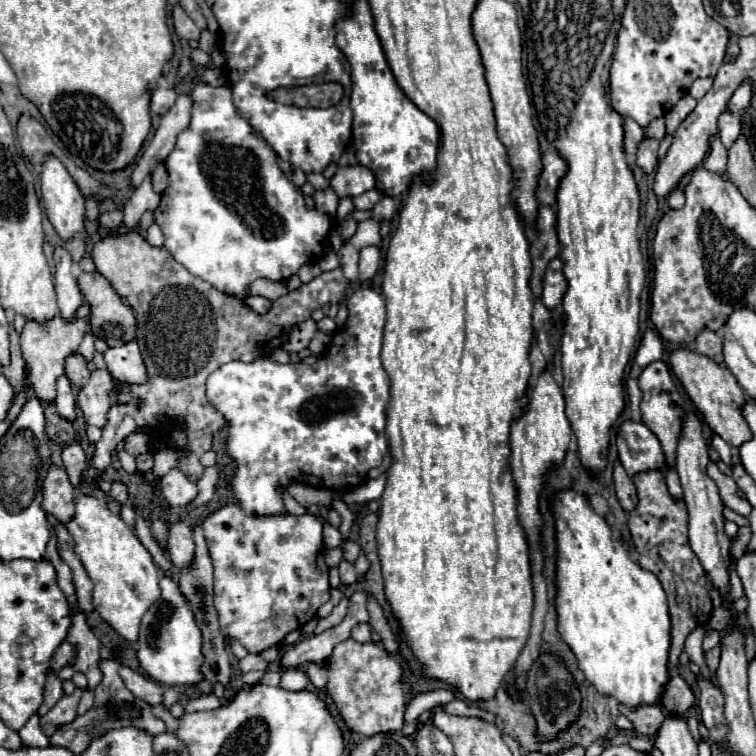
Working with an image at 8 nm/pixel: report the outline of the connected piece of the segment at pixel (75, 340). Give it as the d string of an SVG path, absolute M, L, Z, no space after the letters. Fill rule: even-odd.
M86 301L78 307L78 313L74 315L72 321L66 321L62 315L56 315L44 323L26 321L24 331L20 333L20 349L26 365L30 367L32 391L42 403L56 399L56 379L64 375L64 361L70 353L78 349L88 325L90 325L90 305Z

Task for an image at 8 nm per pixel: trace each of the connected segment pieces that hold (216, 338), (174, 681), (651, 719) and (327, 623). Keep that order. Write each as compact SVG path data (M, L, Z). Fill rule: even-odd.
M126 231L122 235L108 235L94 243L92 247L92 259L96 263L96 271L100 271L112 287L126 299L126 303L134 309L134 315L138 319L138 335L136 341L140 345L144 363L148 367L148 381L144 385L134 385L130 393L120 393L118 403L134 403L142 401L142 407L138 409L136 423L140 427L146 427L148 435L152 441L162 441L168 435L168 429L174 421L182 421L188 427L190 435L190 455L180 459L178 467L190 475L190 479L198 481L204 467L198 461L200 455L208 449L212 449L212 437L216 431L226 427L226 419L222 413L210 405L206 397L206 379L208 375L218 369L220 365L228 361L244 361L250 363L260 357L270 357L278 347L282 347L288 341L288 335L294 325L306 321L314 309L320 309L326 303L340 303L346 297L348 291L348 281L342 273L342 269L332 269L324 271L318 277L314 277L310 283L300 285L298 289L282 295L272 303L272 307L266 313L254 313L244 301L238 297L226 295L218 289L214 289L210 283L194 277L184 265L174 261L174 257L164 249L164 247L152 247L140 233L136 231Z
M162 577L160 579L162 595L152 607L144 613L140 635L136 641L136 657L140 661L140 667L158 683L162 685L186 685L186 683L198 683L202 679L200 675L200 663L202 663L202 633L196 627L194 615L188 609L186 599L182 597L178 583L174 579Z
M620 705L620 713L626 715L634 723L636 733L642 733L646 737L654 735L656 729L664 721L664 713L662 713L662 709L658 705L638 705L636 709Z
M342 597L342 601L332 609L332 613L330 613L328 617L318 619L318 625L316 625L314 633L318 635L318 633L322 633L322 631L326 631L326 629L330 629L330 627L336 627L336 625L346 617L346 613L348 613L348 599Z

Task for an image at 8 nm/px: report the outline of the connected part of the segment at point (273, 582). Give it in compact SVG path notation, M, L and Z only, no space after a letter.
M230 503L208 515L202 527L214 563L214 607L218 611L220 629L224 635L240 641L250 653L262 653L264 649L278 645L286 633L296 631L306 621L314 619L318 607L330 599L320 517L312 513L246 515L238 503Z

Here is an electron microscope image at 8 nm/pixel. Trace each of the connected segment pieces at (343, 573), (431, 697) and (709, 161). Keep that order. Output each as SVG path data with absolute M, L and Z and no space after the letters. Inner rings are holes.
M342 559L342 561L340 561L338 569L340 569L340 579L342 579L344 583L352 583L352 581L356 581L356 579L358 579L358 577L356 577L356 571L354 571L354 565L352 565L352 563L348 563L346 559Z
M442 689L428 693L416 694L406 706L404 720L406 723L413 722L426 710L436 703L450 703L456 699L456 689Z
M710 137L710 151L708 151L708 155L706 155L702 165L708 171L714 171L714 173L726 173L726 157L728 157L728 151L720 143L720 139L718 137Z

